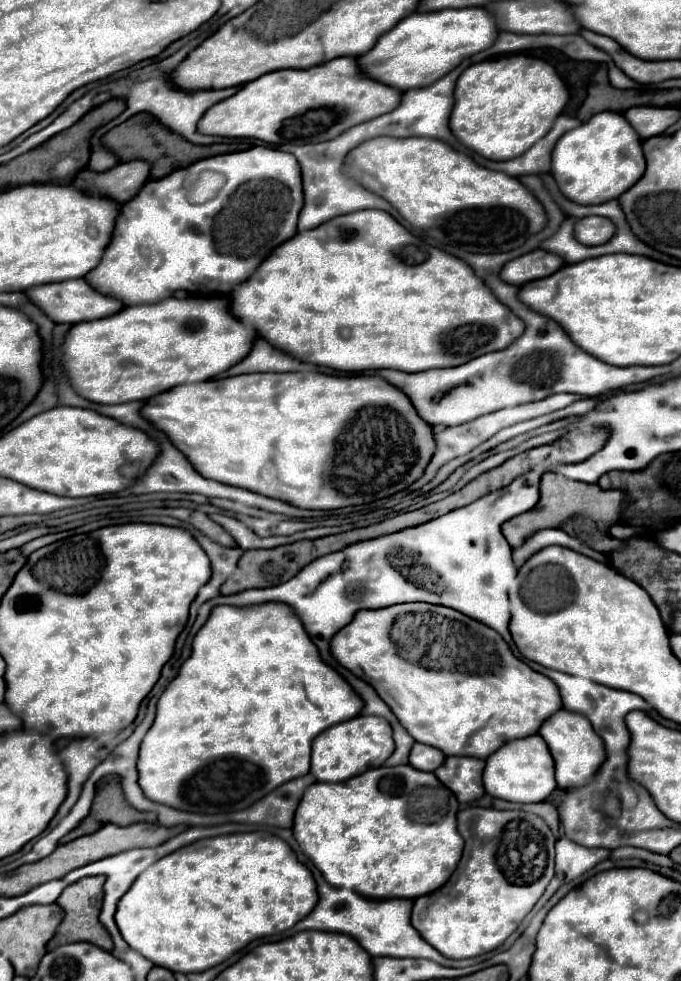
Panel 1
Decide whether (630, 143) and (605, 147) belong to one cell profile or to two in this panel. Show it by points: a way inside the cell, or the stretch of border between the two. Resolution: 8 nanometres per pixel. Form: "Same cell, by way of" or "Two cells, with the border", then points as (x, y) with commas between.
Same cell, by way of (618, 142)

